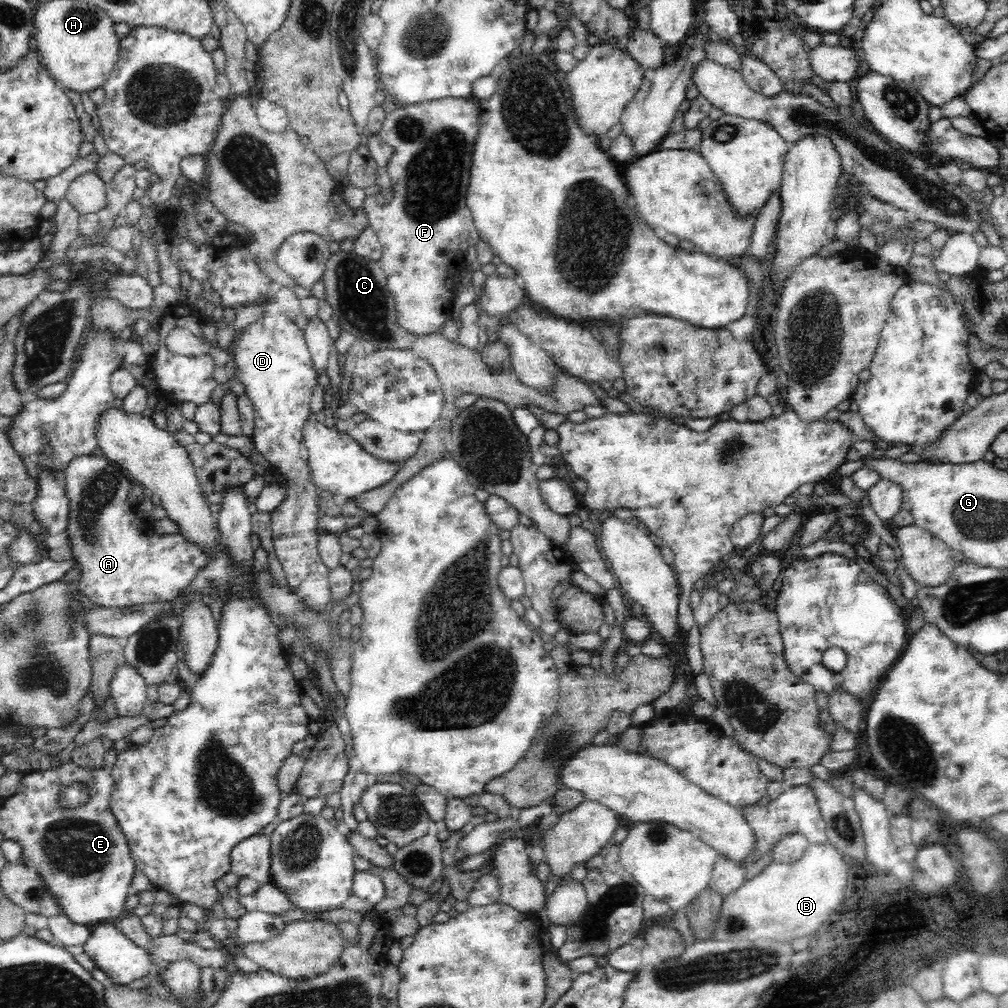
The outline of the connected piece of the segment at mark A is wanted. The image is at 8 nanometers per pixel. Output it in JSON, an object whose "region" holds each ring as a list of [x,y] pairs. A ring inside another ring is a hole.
{"region":[[[78,455],[65,466],[64,472],[65,492],[70,501],[67,538],[72,541],[72,559],[82,572],[78,590],[88,596],[95,607],[128,608],[173,600],[192,582],[196,573],[206,566],[206,547],[195,546],[180,533],[169,534],[166,539],[162,539],[145,527],[136,516],[134,505],[128,504],[128,494],[132,490],[130,477],[124,476],[118,465],[108,464],[106,457]]]}

